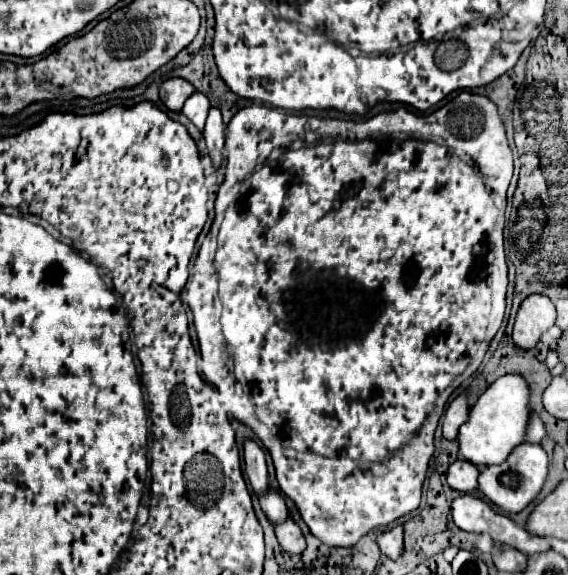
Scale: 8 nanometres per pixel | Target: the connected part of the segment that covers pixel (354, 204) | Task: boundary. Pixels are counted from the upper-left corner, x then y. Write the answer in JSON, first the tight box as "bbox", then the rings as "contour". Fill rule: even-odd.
{"bbox":[180,92,512,546],"contour":[[[460,92],[456,98],[452,98],[450,102],[446,102],[442,108],[438,108],[436,112],[432,114],[412,114],[404,108],[396,110],[396,112],[384,112],[384,114],[378,114],[374,116],[372,120],[355,120],[355,119],[330,119],[324,117],[314,117],[307,115],[286,115],[281,109],[275,107],[262,106],[262,104],[252,104],[248,108],[242,108],[228,124],[228,132],[226,132],[226,180],[224,184],[219,187],[217,198],[215,201],[215,218],[213,220],[211,229],[206,235],[201,248],[197,254],[196,261],[191,263],[189,266],[189,278],[184,287],[183,291],[180,294],[180,300],[182,302],[182,308],[186,310],[186,316],[188,316],[188,334],[189,334],[189,322],[193,321],[199,341],[199,352],[196,351],[196,356],[198,356],[198,372],[202,376],[202,380],[206,382],[206,386],[210,388],[210,392],[214,396],[220,398],[222,402],[222,408],[228,412],[228,420],[235,418],[237,420],[242,420],[244,424],[248,424],[256,436],[262,440],[265,448],[268,448],[268,452],[272,455],[272,461],[275,467],[276,478],[279,484],[279,489],[296,502],[300,514],[302,514],[302,520],[308,524],[310,532],[322,540],[324,544],[328,546],[354,546],[364,534],[368,534],[372,528],[380,528],[380,526],[390,526],[394,520],[402,518],[404,514],[412,512],[418,508],[420,504],[420,494],[422,494],[422,482],[426,478],[426,470],[428,470],[428,460],[432,458],[434,454],[434,430],[438,426],[440,417],[445,411],[445,404],[448,401],[449,396],[456,390],[462,382],[471,377],[477,369],[480,367],[486,352],[490,346],[490,340],[494,338],[494,334],[498,332],[500,324],[502,324],[504,318],[504,310],[506,310],[506,286],[508,286],[508,278],[506,278],[506,256],[504,256],[504,237],[503,237],[503,228],[505,224],[505,215],[503,215],[501,210],[506,206],[506,196],[509,184],[512,179],[512,150],[508,146],[508,140],[506,140],[506,130],[502,126],[502,120],[498,116],[498,110],[496,110],[496,104],[490,102],[486,96],[480,96],[480,94],[470,94],[470,92]],[[294,138],[306,138],[308,144],[312,146],[304,146],[300,150],[286,150],[286,158],[284,162],[280,164],[278,158],[268,162],[270,158],[270,152],[274,150],[274,146],[290,146],[290,142],[294,142]],[[412,138],[410,142],[414,144],[410,148],[404,148],[404,140]],[[484,180],[494,180],[494,184],[484,184]],[[238,184],[236,188],[236,194],[232,196],[234,200],[230,202],[230,199],[225,199],[225,196],[230,198],[230,192],[234,190],[234,186]]]}

